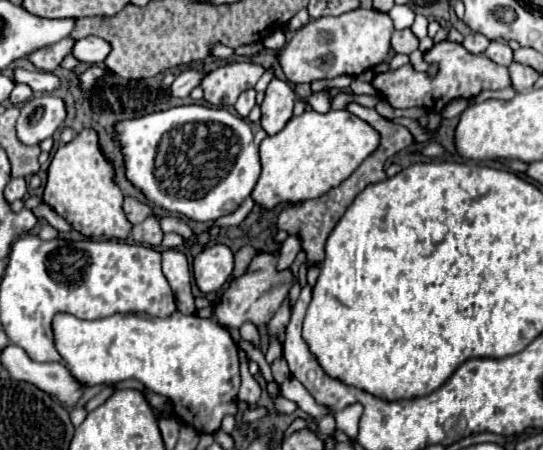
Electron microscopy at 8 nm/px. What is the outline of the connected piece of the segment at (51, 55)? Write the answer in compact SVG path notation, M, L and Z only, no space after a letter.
M67 37L67 39L59 41L59 43L53 43L53 45L49 45L49 47L37 49L35 53L27 55L27 59L29 59L37 69L41 69L41 71L53 71L53 69L63 61L63 57L71 53L71 45L73 45L73 43L75 43L75 41L73 41L71 37Z

